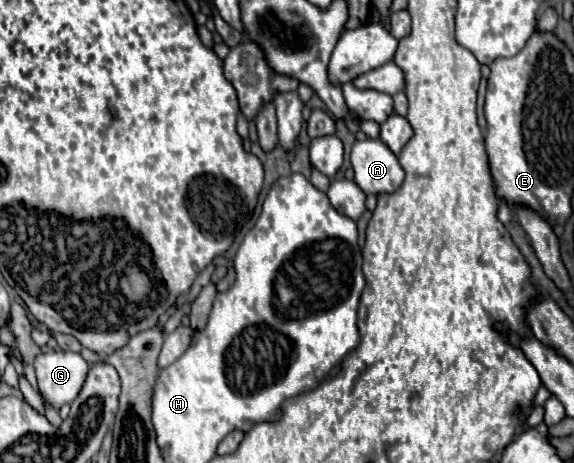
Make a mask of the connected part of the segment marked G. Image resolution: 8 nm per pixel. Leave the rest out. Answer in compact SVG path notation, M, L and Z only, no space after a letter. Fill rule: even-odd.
M64 350L38 354L34 368L44 400L48 400L56 408L70 404L72 398L76 398L88 372L88 364L78 352Z

